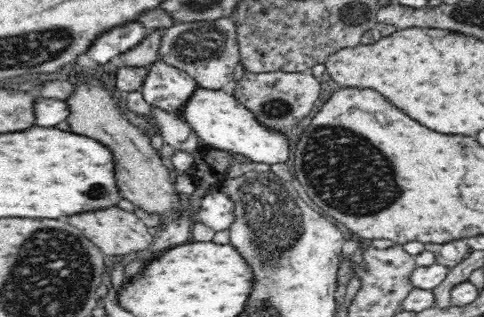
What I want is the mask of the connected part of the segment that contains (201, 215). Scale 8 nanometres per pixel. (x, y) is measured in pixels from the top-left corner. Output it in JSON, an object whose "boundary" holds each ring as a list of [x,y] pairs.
{"boundary":[[[217,188],[200,200],[196,220],[209,226],[215,232],[221,232],[230,229],[235,213],[234,201],[228,197],[228,194]]]}

